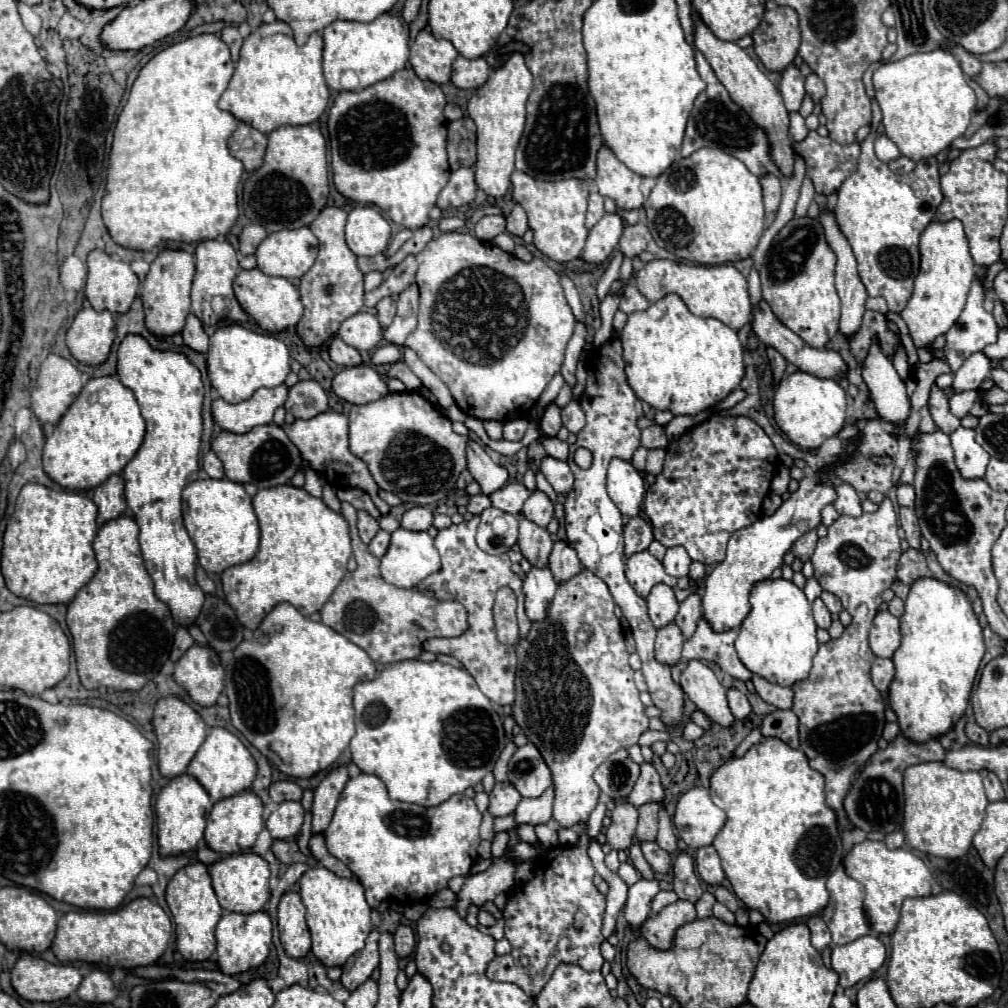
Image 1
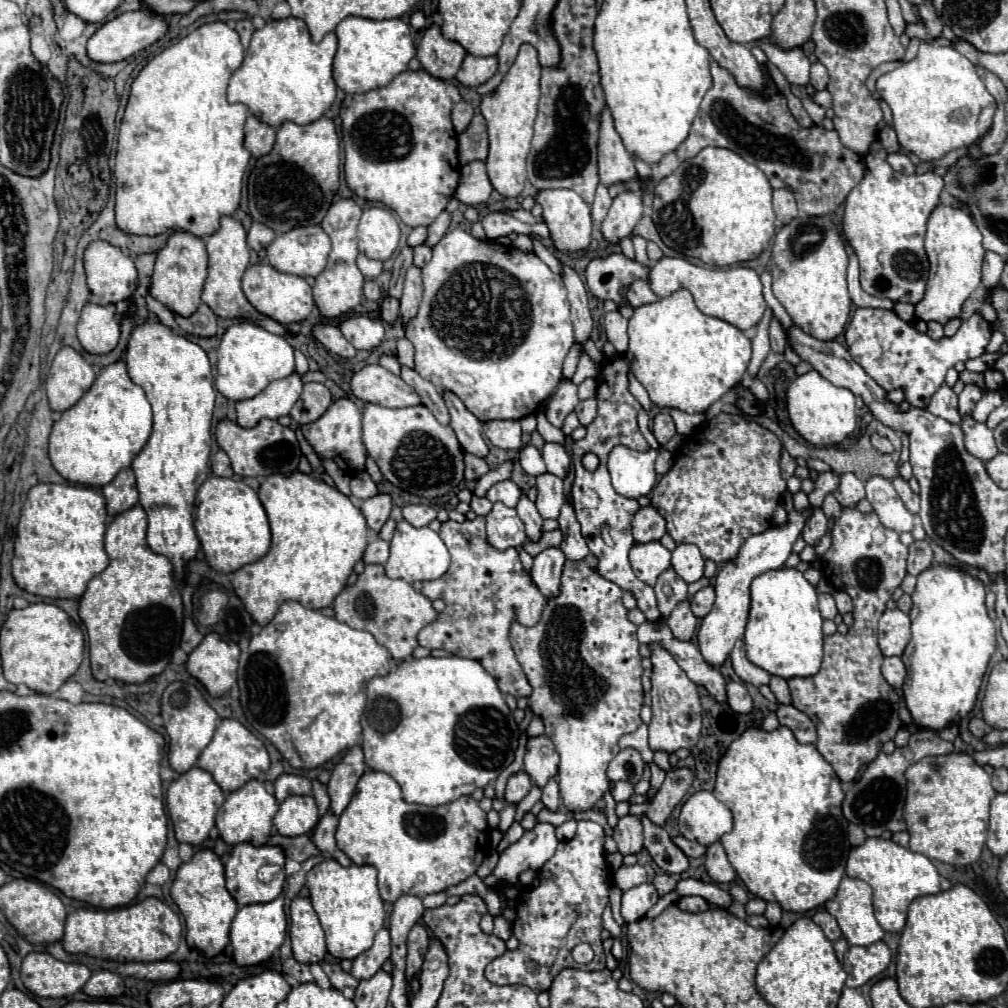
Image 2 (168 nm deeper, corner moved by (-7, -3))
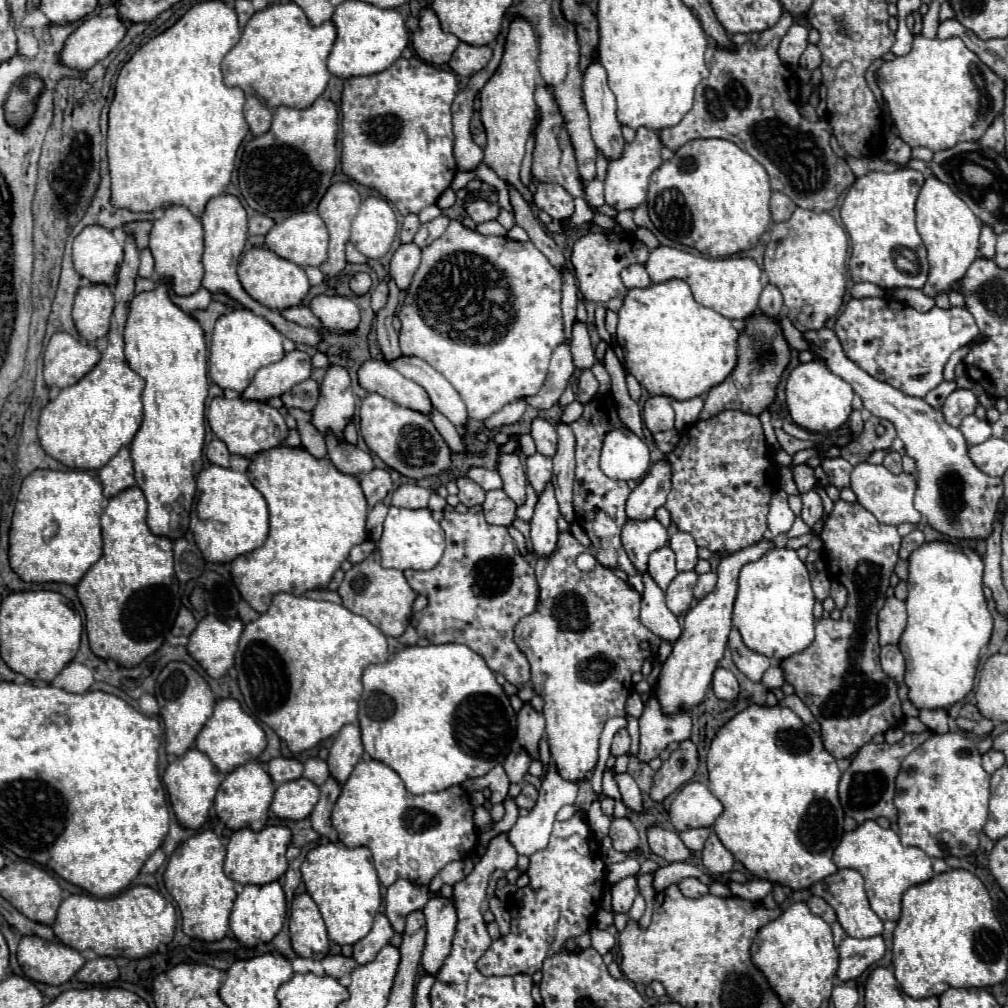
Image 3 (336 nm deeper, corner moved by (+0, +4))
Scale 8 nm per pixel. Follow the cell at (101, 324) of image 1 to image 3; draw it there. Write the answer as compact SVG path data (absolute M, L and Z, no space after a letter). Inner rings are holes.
M107 285L79 287L73 305L73 321L77 331L87 341L95 341L107 335L109 319L113 313L113 293Z

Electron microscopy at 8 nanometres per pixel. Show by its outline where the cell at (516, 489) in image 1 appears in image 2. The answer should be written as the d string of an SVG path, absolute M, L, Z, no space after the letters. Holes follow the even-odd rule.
M504 480L504 482L494 484L494 486L488 490L488 494L486 494L486 498L488 498L490 502L502 502L502 504L506 504L508 508L516 508L520 496L522 496L522 490L520 490L520 486L518 486L516 482L512 482L512 480Z

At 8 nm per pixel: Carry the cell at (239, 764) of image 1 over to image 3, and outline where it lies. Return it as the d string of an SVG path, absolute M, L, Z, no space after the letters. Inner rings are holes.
M227 697L217 701L211 719L197 735L195 747L199 747L199 751L207 751L207 755L211 755L211 761L215 763L215 767L219 767L221 773L231 773L235 767L247 763L247 759L257 759L267 747L267 737L261 725L241 709L241 703Z

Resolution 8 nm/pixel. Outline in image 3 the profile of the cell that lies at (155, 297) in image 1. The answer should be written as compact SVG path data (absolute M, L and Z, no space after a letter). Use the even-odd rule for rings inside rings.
M169 205L161 211L161 215L153 221L153 229L149 233L149 247L155 257L155 271L161 277L173 277L173 291L177 295L193 295L201 287L203 279L203 227L201 219L195 217L189 209Z

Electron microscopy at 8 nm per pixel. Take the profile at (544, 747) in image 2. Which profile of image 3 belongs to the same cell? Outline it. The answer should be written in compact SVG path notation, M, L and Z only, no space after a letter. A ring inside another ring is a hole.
M525 701L517 713L517 739L521 747L525 747L533 759L539 759L537 743L543 737L543 733L545 733L543 715L535 711L529 701Z

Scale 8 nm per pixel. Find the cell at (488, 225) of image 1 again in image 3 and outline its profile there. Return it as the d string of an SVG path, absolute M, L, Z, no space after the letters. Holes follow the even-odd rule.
M475 199L475 201L467 201L467 203L465 203L465 211L467 211L467 215L469 215L475 223L483 223L483 221L497 219L499 205L497 205L497 203L483 201L483 199Z

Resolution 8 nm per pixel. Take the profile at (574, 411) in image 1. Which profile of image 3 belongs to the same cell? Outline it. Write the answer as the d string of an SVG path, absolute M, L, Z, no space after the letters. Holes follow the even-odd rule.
M583 369L581 375L579 375L579 393L577 393L577 399L581 403L589 403L591 397L597 393L597 389L599 389L599 381L591 373L591 369Z

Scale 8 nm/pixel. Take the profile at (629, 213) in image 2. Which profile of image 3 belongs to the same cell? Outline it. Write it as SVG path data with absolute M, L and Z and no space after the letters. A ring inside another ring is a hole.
M639 127L635 133L635 139L631 143L625 143L623 155L619 159L611 159L605 175L605 201L607 205L615 207L617 211L623 209L637 209L647 199L647 185L651 173L663 163L661 159L661 139L655 129Z

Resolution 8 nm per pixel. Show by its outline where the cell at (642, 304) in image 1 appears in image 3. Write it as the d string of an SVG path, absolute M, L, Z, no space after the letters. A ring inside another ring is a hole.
M643 265L625 267L621 271L621 279L623 279L627 289L631 289L631 287L649 287L651 285L651 277L649 277L649 273L645 271Z

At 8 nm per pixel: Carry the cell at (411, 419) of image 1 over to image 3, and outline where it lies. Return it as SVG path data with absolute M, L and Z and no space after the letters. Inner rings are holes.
M369 393L363 399L359 415L361 435L367 447L401 475L411 479L423 479L429 475L437 475L451 465L451 451L427 415L401 407L379 393Z

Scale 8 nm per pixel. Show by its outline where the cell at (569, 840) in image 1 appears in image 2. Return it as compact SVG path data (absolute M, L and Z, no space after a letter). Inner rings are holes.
M568 820L564 822L562 826L556 828L556 838L560 842L566 842L566 840L572 840L576 836L576 820Z

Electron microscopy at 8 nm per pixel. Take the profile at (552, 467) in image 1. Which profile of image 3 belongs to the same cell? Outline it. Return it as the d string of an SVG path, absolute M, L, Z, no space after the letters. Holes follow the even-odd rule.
M541 417L533 419L531 435L535 439L535 445L537 445L539 453L543 453L547 457L555 455L555 451L557 451L557 431L547 419L541 419Z

